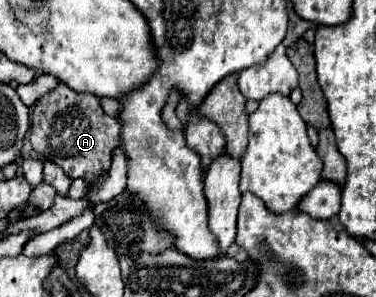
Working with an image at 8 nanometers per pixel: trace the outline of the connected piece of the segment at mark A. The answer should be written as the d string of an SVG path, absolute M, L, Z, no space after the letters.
M65 83L39 97L31 115L31 145L33 149L57 163L73 179L81 177L91 183L103 169L111 167L111 151L121 143L123 125L105 115L101 103L91 93L75 93Z

